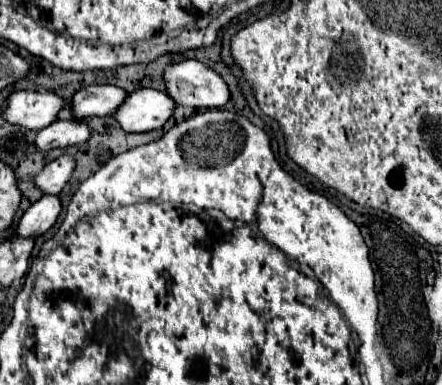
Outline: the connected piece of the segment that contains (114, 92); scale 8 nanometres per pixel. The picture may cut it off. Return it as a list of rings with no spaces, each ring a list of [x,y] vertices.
[[[87,86],[81,88],[73,100],[73,112],[75,112],[75,120],[83,120],[87,116],[107,116],[113,114],[127,98],[127,92],[119,86]]]

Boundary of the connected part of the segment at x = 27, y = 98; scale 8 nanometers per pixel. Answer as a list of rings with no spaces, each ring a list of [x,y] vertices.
[[[19,90],[9,94],[3,118],[11,124],[19,124],[29,130],[41,130],[57,120],[57,114],[63,110],[67,100],[55,92],[33,92]]]

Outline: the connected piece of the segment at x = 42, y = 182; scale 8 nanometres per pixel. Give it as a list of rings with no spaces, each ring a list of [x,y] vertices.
[[[63,154],[57,160],[49,162],[35,178],[35,186],[43,190],[43,194],[59,194],[63,186],[69,182],[75,170],[75,158],[71,154]]]

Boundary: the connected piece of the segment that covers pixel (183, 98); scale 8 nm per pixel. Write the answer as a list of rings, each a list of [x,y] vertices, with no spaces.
[[[199,60],[171,64],[165,70],[167,92],[175,104],[191,108],[221,108],[231,100],[231,92],[221,74]]]

